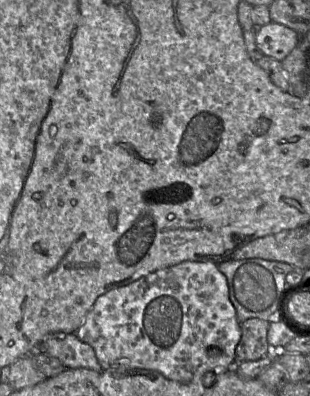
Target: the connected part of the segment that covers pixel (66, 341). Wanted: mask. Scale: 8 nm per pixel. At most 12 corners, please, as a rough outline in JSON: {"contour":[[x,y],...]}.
{"contour":[[75,333],[47,336],[38,352],[65,368],[104,370]]}

